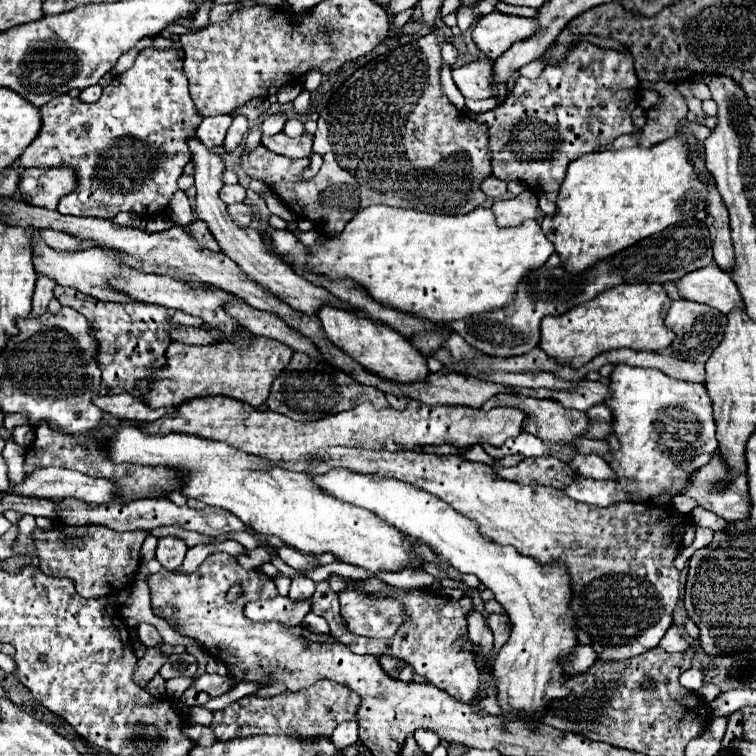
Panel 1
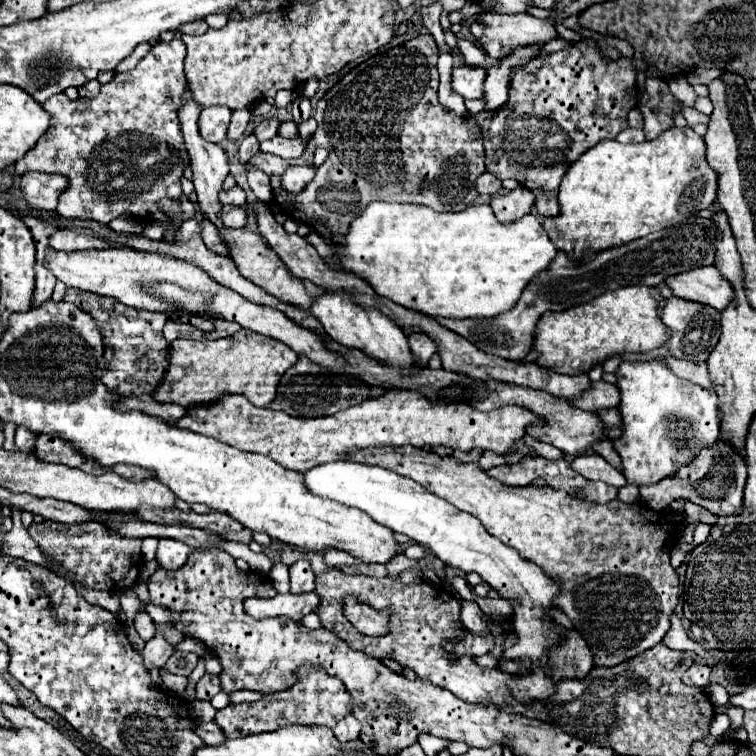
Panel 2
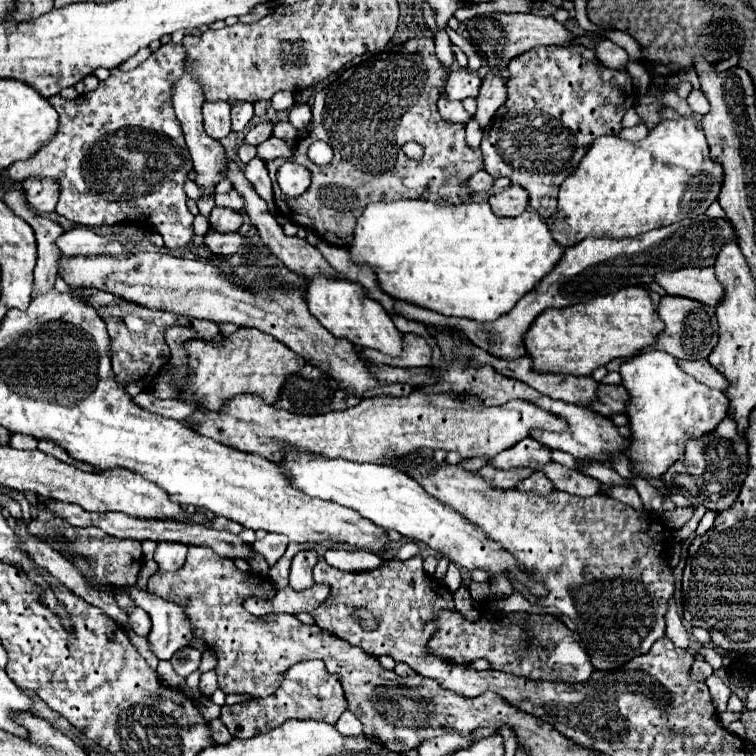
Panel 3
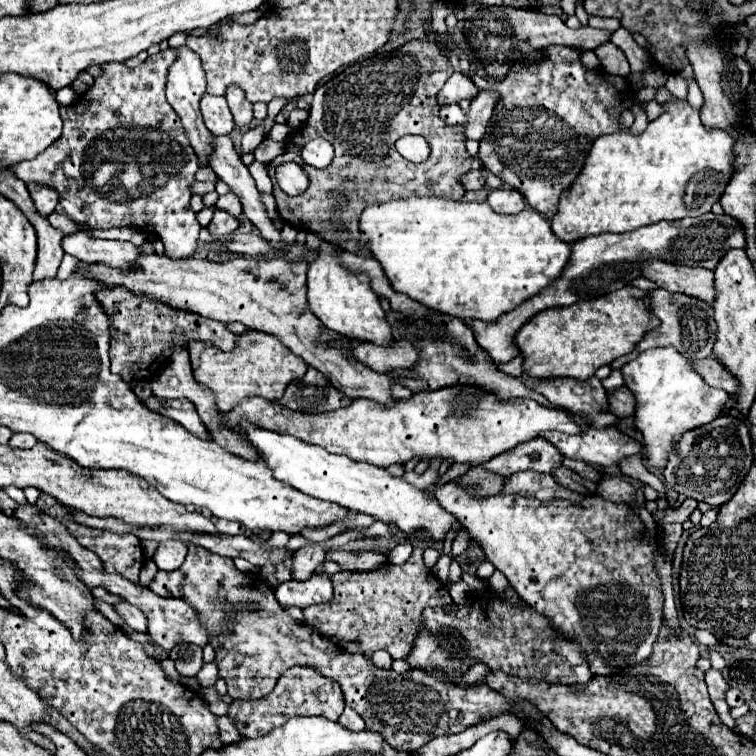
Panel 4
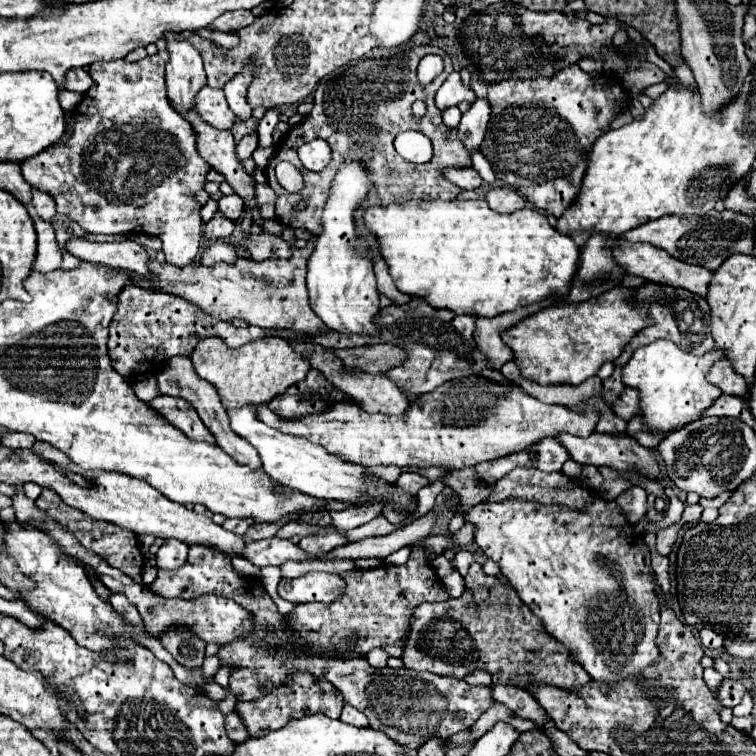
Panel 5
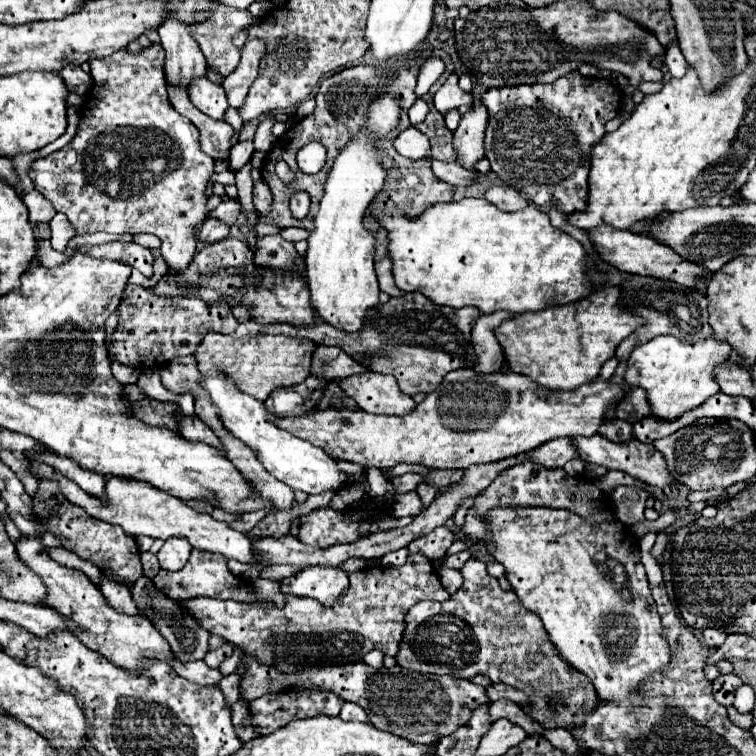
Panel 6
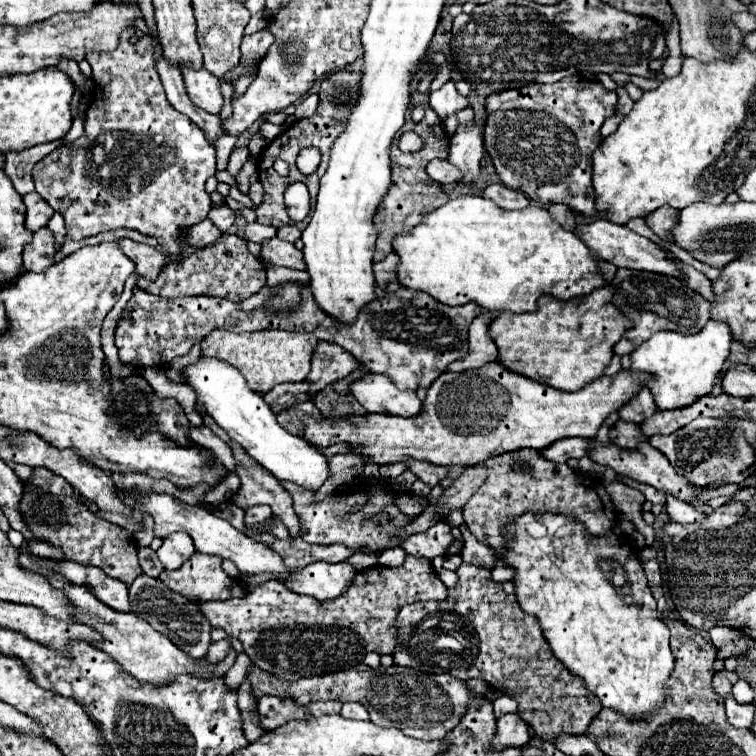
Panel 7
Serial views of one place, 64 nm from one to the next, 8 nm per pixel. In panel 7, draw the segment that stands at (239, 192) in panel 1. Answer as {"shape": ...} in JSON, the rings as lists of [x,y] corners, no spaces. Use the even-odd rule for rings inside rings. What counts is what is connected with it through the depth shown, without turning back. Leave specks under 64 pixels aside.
{"shape":[[[222,204],[220,208],[212,208],[208,218],[222,230],[222,232],[228,232],[228,228],[234,224],[236,220],[236,212],[228,206],[228,204]]]}

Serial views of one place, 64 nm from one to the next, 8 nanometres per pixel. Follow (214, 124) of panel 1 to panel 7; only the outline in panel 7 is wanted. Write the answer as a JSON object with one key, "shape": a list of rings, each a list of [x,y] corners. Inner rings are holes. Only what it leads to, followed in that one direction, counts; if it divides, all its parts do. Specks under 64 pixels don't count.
{"shape":[[[184,68],[184,84],[188,90],[190,100],[206,110],[208,114],[220,114],[222,106],[224,106],[224,96],[220,90],[220,80],[216,76],[212,76],[206,68],[202,70],[192,70],[192,68]]]}

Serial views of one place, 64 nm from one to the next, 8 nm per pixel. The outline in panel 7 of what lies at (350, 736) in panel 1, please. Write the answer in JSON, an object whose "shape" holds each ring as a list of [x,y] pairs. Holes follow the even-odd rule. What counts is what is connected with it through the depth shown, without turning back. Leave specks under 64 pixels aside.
{"shape":[[[346,702],[342,706],[342,712],[340,712],[344,718],[352,718],[352,720],[368,720],[368,710],[358,704],[358,702]]]}

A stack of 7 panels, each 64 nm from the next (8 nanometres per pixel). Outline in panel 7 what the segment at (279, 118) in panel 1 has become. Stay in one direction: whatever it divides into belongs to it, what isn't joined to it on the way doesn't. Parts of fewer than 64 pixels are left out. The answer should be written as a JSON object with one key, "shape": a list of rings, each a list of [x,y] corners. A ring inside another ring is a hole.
{"shape":[[[244,146],[244,148],[234,148],[234,150],[232,150],[232,154],[230,154],[228,172],[230,172],[232,176],[236,176],[236,174],[240,172],[240,168],[244,166],[244,162],[248,160],[248,156],[250,156],[250,150],[248,150],[248,146]]]}

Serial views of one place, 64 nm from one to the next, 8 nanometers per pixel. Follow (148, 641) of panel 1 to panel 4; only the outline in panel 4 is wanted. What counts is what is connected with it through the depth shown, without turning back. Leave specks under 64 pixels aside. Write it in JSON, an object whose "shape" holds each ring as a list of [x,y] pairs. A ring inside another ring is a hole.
{"shape":[[[124,600],[124,602],[116,604],[116,610],[118,610],[118,614],[126,620],[126,624],[128,624],[132,630],[136,630],[136,632],[146,632],[148,622],[146,622],[144,612],[140,612],[140,608],[136,608],[136,606],[132,606],[132,604],[128,604],[128,602]]]}

